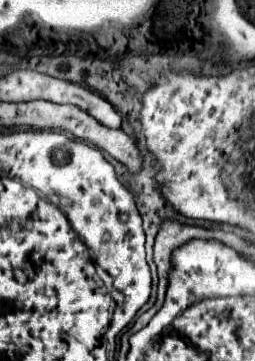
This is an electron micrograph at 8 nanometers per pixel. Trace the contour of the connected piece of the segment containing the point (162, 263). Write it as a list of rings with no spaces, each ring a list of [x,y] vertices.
[[[164,220],[158,226],[156,242],[154,242],[154,262],[158,268],[160,282],[168,282],[170,270],[170,254],[176,246],[182,246],[186,240],[192,238],[208,238],[218,234],[218,228],[196,228],[196,226],[180,226],[178,220]]]

